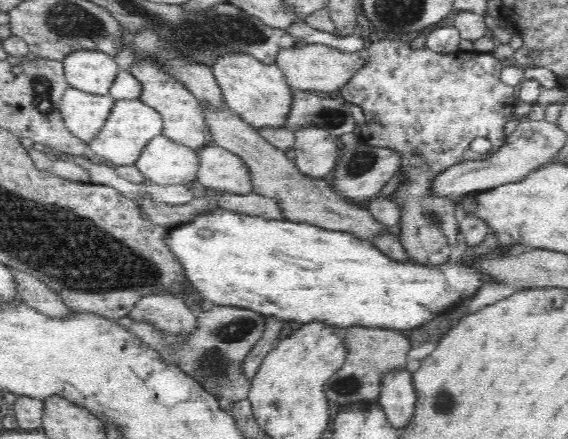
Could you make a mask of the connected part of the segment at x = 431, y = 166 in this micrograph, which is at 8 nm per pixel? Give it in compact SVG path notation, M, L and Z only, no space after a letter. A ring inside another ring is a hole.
M393 37L384 38L367 48L366 56L370 58L367 67L362 68L350 83L339 88L341 99L345 102L359 104L365 112L369 130L360 132L360 140L372 147L393 148L403 154L403 172L407 186L397 190L393 202L400 208L399 240L403 243L409 258L421 263L437 265L453 254L457 248L459 224L455 219L455 200L447 196L431 193L435 179L449 167L467 160L483 160L495 154L507 140L505 126L515 116L517 100L513 87L501 81L501 72L507 62L499 60L491 53L455 51L438 54L429 48L411 52L409 44L393 42ZM481 136L491 141L491 148L483 154L471 149L471 142Z

